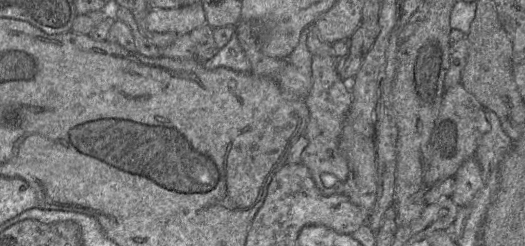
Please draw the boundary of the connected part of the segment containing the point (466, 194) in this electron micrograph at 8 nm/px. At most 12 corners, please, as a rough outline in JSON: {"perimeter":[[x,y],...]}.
{"perimeter":[[473,156],[454,175],[450,197],[466,206],[482,185]]}

